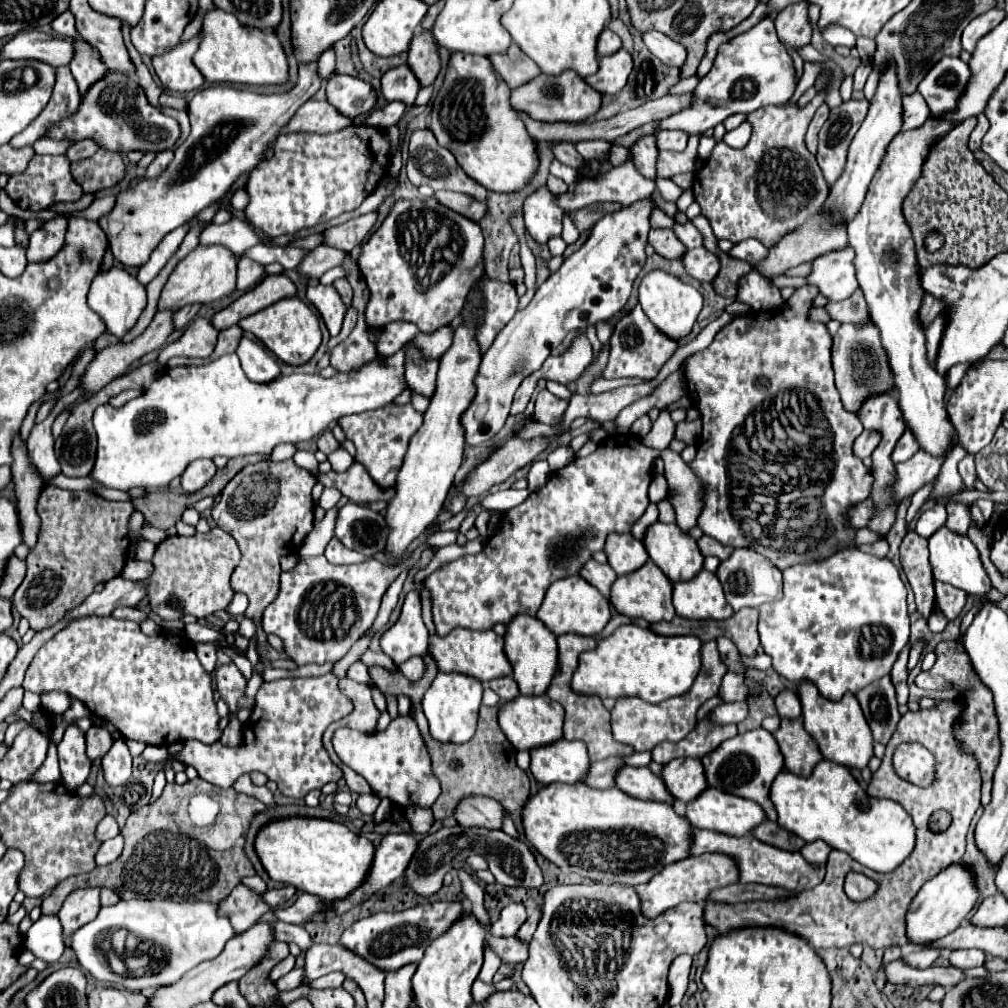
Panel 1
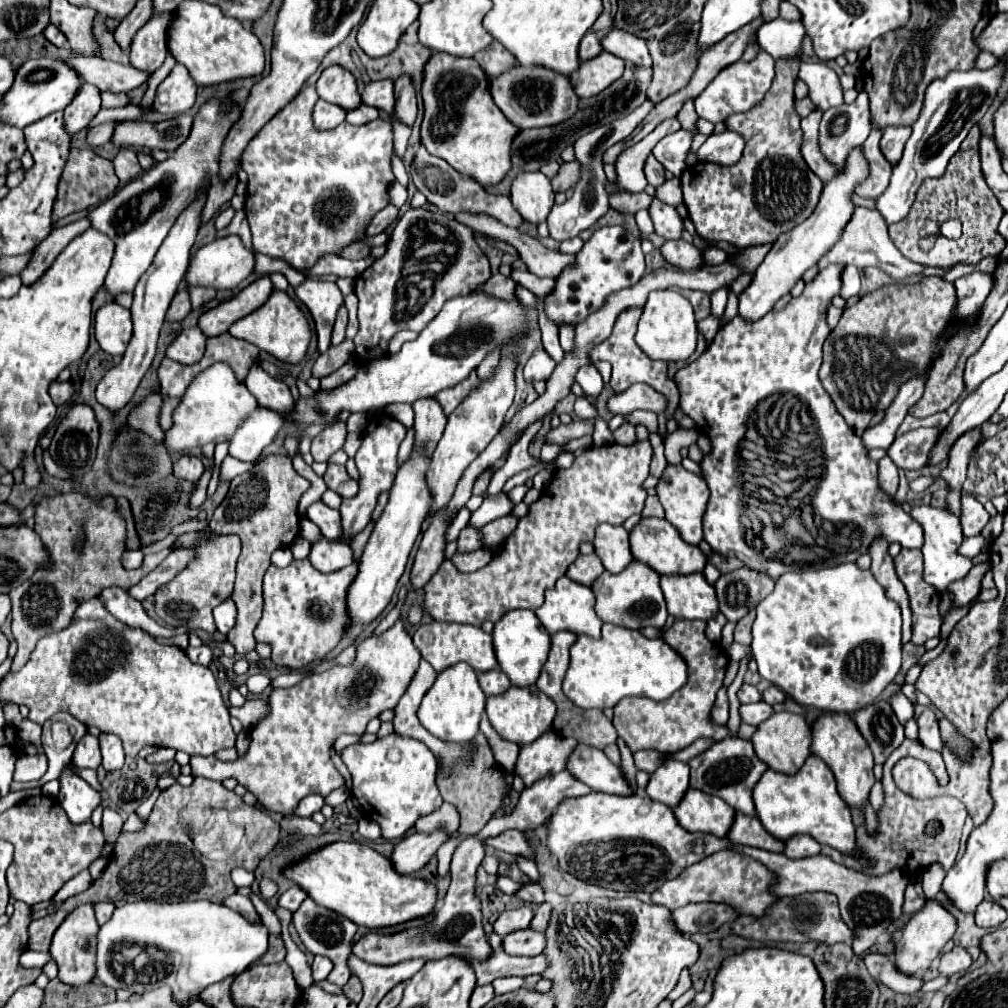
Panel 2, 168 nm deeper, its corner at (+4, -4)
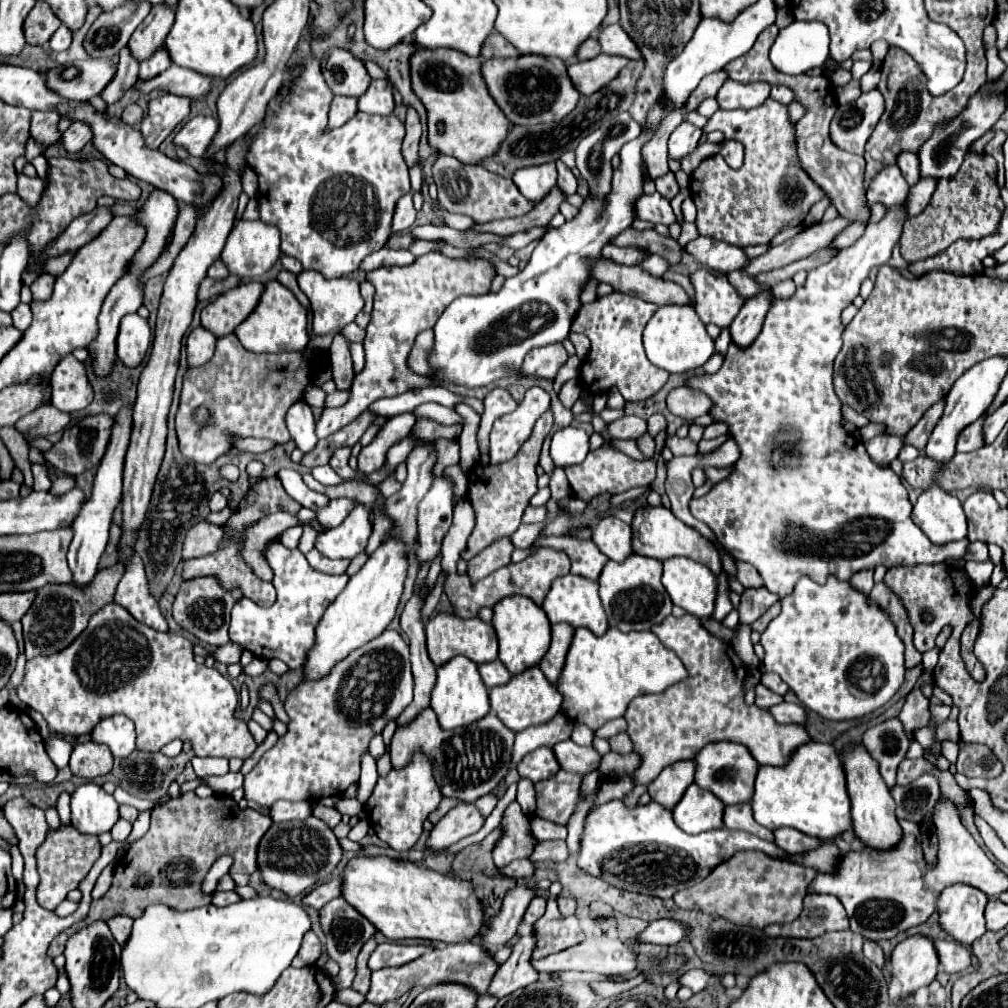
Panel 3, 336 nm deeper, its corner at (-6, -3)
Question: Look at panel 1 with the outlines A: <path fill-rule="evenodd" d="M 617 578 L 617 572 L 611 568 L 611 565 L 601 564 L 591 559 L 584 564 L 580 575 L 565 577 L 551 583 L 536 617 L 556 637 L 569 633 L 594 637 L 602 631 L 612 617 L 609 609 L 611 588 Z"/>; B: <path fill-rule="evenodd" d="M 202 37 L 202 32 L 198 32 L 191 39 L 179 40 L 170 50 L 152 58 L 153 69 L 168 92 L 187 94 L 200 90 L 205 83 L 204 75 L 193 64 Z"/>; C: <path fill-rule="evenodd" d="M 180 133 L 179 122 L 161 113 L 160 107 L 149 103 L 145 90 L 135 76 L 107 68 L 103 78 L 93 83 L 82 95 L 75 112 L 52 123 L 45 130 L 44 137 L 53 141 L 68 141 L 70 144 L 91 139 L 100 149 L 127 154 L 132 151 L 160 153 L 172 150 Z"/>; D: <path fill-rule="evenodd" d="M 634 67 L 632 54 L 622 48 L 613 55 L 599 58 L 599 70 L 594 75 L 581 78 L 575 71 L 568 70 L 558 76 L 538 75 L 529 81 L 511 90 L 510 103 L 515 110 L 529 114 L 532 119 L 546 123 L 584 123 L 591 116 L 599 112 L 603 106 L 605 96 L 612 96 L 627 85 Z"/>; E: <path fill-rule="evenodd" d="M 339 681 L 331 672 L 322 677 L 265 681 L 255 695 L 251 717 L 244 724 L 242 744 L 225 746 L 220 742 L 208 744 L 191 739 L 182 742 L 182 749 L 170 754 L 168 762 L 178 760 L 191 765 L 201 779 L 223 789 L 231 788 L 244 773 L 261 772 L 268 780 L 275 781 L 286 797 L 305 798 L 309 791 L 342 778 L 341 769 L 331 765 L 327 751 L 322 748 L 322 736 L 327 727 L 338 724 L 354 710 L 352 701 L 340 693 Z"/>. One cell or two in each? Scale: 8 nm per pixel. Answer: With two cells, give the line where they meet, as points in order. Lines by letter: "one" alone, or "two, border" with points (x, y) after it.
A: two, border (579, 576), (582, 576), (609, 600)
B: one
C: one
D: two, border (584, 80), (595, 88), (605, 95)
E: one

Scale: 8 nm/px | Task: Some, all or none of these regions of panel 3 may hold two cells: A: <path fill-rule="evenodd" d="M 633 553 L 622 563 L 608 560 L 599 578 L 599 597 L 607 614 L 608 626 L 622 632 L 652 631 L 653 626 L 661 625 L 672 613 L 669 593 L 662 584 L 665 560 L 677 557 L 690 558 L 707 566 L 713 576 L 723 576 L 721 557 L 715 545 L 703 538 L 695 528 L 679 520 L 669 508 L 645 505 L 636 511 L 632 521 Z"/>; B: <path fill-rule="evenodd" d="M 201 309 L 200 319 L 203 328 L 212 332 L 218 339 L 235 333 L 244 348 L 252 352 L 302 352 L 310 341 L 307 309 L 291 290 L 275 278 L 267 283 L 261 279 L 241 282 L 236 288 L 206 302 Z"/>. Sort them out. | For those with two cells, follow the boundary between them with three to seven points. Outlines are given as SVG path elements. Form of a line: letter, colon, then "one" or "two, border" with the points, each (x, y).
A: two, border (634, 553), (654, 557), (662, 562)
B: two, border (265, 283), (255, 308), (234, 332)

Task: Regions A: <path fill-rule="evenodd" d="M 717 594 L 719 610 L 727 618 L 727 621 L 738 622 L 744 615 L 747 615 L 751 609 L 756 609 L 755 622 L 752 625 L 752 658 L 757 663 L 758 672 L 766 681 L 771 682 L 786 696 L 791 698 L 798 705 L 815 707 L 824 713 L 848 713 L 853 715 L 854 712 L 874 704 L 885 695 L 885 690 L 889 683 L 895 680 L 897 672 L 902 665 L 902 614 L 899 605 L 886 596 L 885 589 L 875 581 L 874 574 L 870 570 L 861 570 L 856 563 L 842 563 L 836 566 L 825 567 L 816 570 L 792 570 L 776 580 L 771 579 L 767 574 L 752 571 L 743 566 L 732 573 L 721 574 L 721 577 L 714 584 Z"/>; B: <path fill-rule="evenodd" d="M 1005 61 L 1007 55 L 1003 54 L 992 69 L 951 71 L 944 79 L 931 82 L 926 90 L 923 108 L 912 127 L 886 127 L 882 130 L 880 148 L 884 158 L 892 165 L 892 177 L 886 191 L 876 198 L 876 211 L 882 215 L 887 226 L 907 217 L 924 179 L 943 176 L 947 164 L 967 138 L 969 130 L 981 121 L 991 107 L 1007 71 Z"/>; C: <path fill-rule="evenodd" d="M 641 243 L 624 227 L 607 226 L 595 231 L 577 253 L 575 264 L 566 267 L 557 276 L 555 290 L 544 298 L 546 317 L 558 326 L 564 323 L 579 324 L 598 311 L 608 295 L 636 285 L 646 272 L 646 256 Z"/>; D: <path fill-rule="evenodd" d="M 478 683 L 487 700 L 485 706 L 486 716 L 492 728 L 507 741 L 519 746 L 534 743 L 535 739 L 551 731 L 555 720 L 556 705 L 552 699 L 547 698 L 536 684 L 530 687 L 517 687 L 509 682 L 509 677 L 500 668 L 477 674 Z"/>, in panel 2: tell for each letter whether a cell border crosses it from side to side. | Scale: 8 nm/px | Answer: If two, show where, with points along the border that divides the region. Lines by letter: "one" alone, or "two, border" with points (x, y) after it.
A: two, border (776, 580), (772, 590), (756, 608)
B: two, border (912, 127), (904, 143), (899, 160), (892, 166)
C: one
D: two, border (511, 684), (499, 694), (487, 696)

